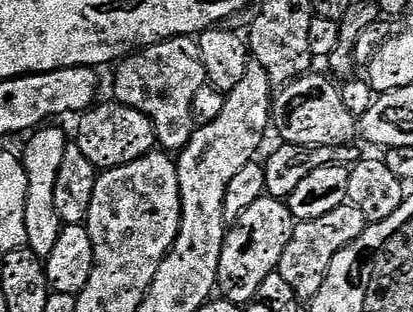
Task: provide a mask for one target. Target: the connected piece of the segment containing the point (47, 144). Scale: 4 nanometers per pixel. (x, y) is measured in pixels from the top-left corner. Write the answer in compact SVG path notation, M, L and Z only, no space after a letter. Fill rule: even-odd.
M46 125L35 130L26 143L26 152L21 152L22 168L26 171L26 208L24 209L24 225L26 226L25 246L35 256L50 255L52 245L60 230L60 220L54 209L54 196L50 194L56 187L56 173L60 173L60 165L64 161L68 150L66 135L58 125ZM37 187L46 187L46 195L41 195Z

